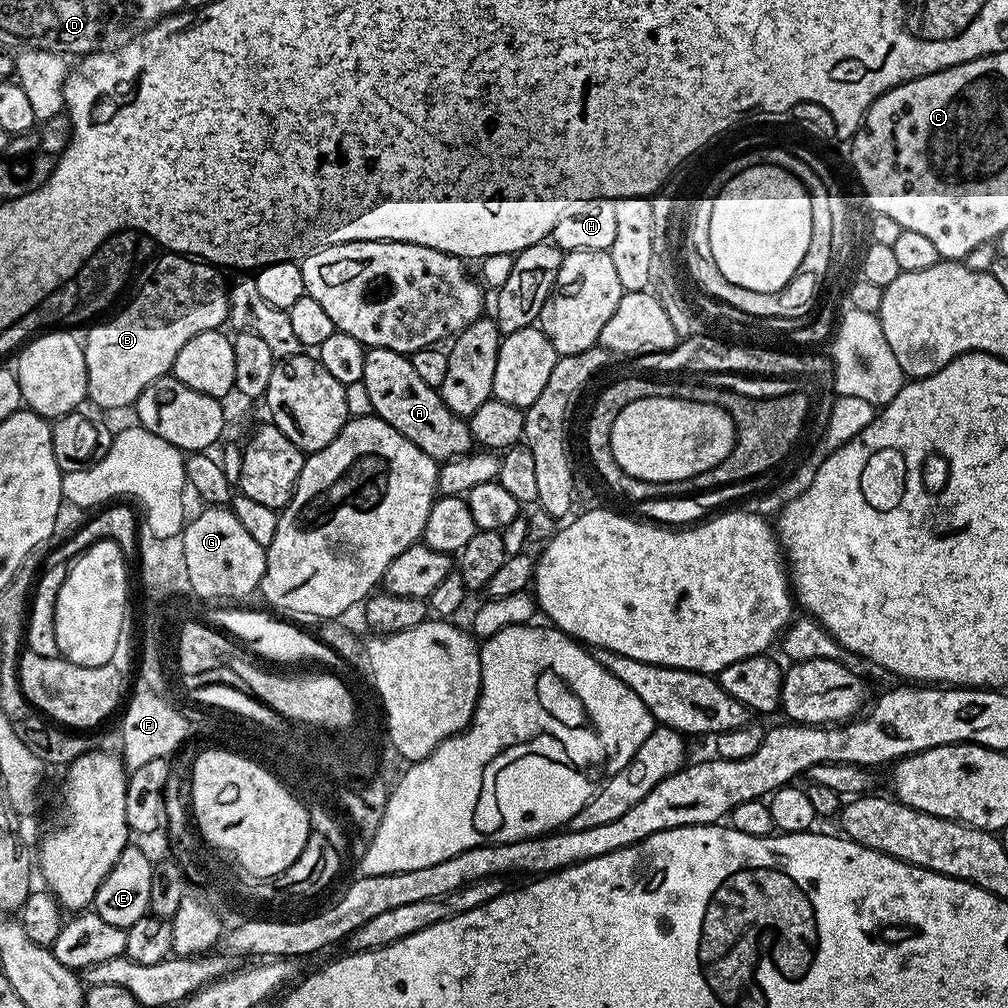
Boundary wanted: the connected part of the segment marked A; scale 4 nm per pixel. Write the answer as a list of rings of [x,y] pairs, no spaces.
[[[370,348],[365,351],[364,357],[366,366],[362,382],[366,386],[366,394],[370,394],[370,406],[375,415],[394,426],[394,430],[398,430],[437,462],[465,455],[473,447],[467,419],[455,416],[446,402],[442,402],[439,391],[426,386],[426,382],[418,378],[411,359],[405,353]]]

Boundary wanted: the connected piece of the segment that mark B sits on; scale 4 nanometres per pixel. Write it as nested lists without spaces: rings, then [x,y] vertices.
[[[164,254],[155,261],[156,273],[140,288],[140,293],[121,310],[117,316],[109,315],[109,320],[101,319],[93,323],[88,337],[83,337],[86,358],[86,378],[88,379],[88,399],[99,408],[130,407],[136,399],[158,378],[169,375],[178,350],[203,332],[214,332],[228,319],[228,290],[220,277],[221,269],[207,262],[179,254]]]

